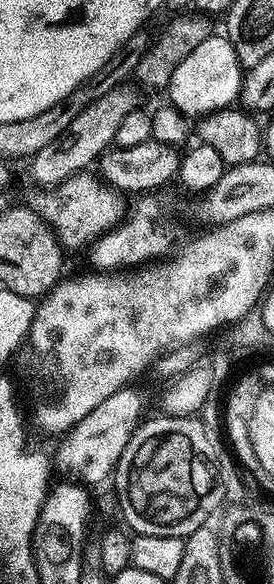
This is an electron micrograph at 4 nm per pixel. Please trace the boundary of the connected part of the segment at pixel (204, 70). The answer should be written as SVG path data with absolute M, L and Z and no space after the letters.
M212 33L176 69L170 78L168 94L169 102L175 112L187 117L201 117L209 111L219 111L231 106L239 98L242 91L242 76L244 69L236 57L236 49L232 49L230 40L225 34Z

